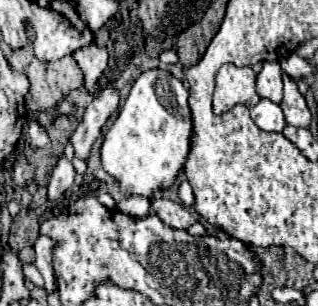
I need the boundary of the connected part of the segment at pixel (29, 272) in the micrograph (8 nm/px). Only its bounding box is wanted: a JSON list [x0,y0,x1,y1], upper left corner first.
[22,264,44,288]

